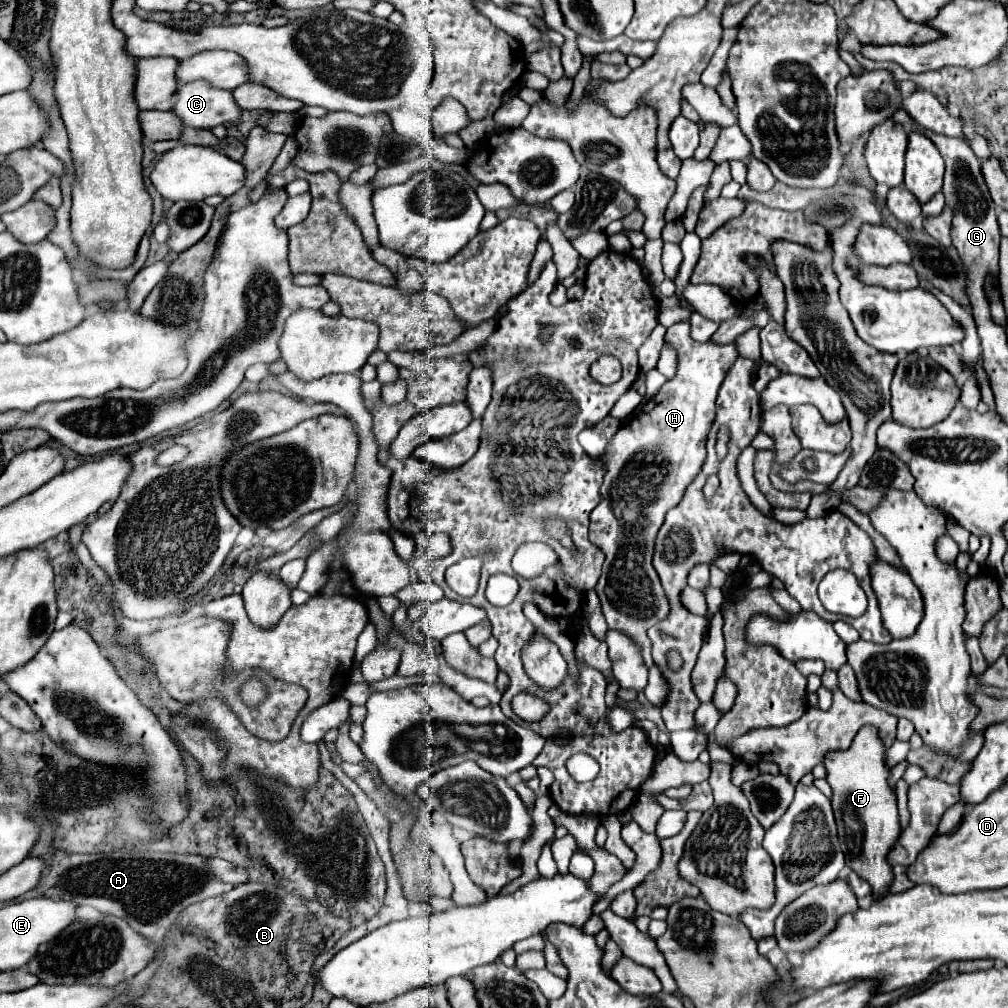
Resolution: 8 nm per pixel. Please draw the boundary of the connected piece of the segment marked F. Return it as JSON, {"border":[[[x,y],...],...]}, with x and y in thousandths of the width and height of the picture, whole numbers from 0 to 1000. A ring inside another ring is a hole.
{"border":[[[855,720],[843,742],[819,748],[817,762],[819,774],[825,780],[825,802],[839,859],[861,873],[867,887],[875,887],[885,875],[885,861],[879,855],[879,847],[885,841],[887,831],[891,831],[893,810],[889,786],[881,778],[883,762],[879,760],[879,740],[871,722]]]}

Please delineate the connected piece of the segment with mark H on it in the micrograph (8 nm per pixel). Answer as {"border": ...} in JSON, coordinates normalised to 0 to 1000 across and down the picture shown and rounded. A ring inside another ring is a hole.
{"border":[[[683,318],[670,320],[663,325],[661,337],[673,347],[673,367],[671,373],[661,379],[651,393],[647,393],[641,401],[637,401],[637,407],[623,419],[617,421],[613,431],[609,433],[607,440],[603,442],[601,450],[597,452],[601,456],[603,468],[599,472],[599,480],[595,484],[595,500],[585,510],[585,538],[591,540],[599,550],[601,558],[591,589],[597,597],[597,609],[603,617],[603,623],[615,625],[629,633],[637,641],[637,653],[643,663],[647,663],[647,637],[643,633],[643,623],[657,617],[663,607],[665,599],[659,589],[659,583],[655,579],[655,573],[647,562],[647,550],[649,550],[649,534],[659,520],[659,512],[665,504],[669,504],[683,480],[688,476],[688,472],[696,466],[696,460],[700,456],[700,437],[702,429],[706,425],[708,413],[710,413],[710,391],[712,385],[732,355],[732,349],[728,341],[712,343],[706,339],[690,339],[685,333],[685,320]]]}

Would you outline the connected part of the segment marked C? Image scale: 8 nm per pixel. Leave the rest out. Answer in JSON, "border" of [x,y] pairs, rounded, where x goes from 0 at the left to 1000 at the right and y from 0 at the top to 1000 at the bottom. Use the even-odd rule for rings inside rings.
{"border":[[[202,79],[177,85],[171,95],[171,111],[181,121],[194,129],[206,129],[216,123],[234,121],[240,109],[232,103],[230,91],[208,87]]]}

